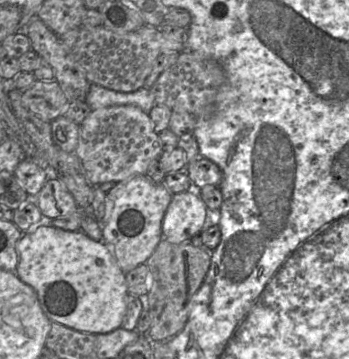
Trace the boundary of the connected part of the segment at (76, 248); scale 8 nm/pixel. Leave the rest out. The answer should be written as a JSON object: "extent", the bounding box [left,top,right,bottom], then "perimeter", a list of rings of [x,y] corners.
{"extent":[16,217,129,334],"perimeter":[[[43,217],[40,224],[22,233],[17,242],[16,275],[36,292],[51,322],[92,334],[109,333],[122,327],[129,292],[125,273],[111,248],[82,231],[52,226],[51,221]]]}

